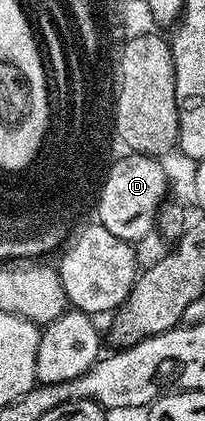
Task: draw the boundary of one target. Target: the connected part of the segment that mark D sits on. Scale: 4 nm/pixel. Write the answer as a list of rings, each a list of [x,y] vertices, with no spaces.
[[[125,153],[117,164],[114,162],[108,168],[96,201],[96,222],[115,233],[115,237],[128,241],[143,238],[149,230],[152,232],[157,221],[157,211],[170,194],[169,175],[161,163],[164,162],[160,158],[136,153]]]

